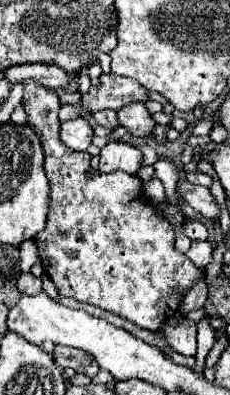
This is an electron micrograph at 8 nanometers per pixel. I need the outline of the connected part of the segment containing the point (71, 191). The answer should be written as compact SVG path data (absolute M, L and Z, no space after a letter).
M33 81L25 83L25 111L29 125L35 127L43 141L45 151L45 173L51 187L51 209L45 229L34 237L42 267L55 283L59 295L69 295L77 301L91 303L105 311L125 317L141 329L157 331L163 321L177 313L187 289L203 275L201 269L191 265L185 255L175 251L175 227L157 213L157 207L149 201L143 189L143 181L137 175L123 171L101 173L91 167L89 153L77 153L67 149L59 139L59 97L55 91L41 87Z

